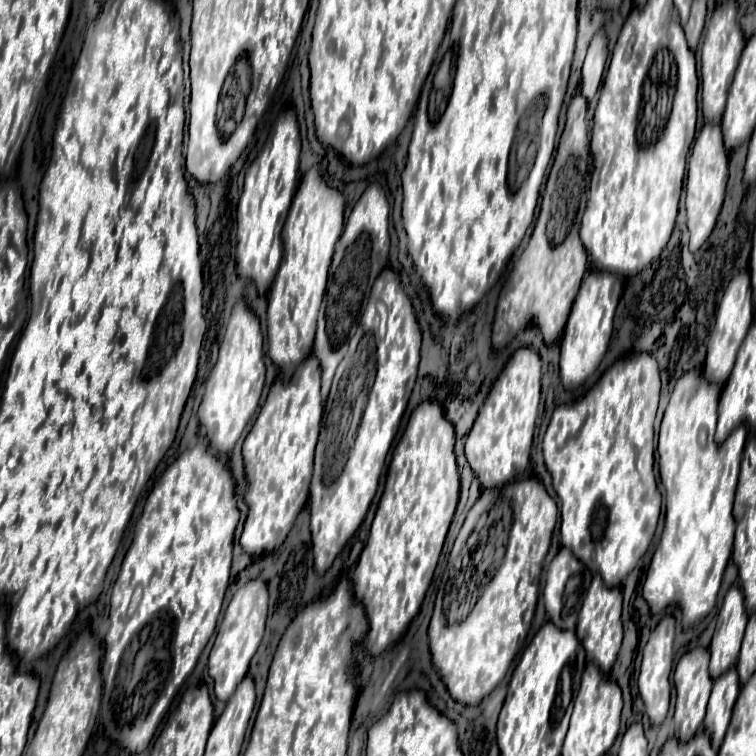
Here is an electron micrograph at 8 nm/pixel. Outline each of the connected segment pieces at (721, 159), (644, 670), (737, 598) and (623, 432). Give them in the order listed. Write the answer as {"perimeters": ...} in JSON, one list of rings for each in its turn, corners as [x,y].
{"perimeters":[[[[704,124],[698,138],[694,140],[686,174],[686,212],[688,212],[688,232],[690,232],[692,252],[696,252],[706,242],[716,224],[720,206],[724,202],[726,180],[728,180],[728,150],[722,142],[720,124]]],[[[662,616],[662,620],[652,630],[652,634],[650,634],[650,638],[648,638],[646,646],[644,646],[642,666],[640,666],[640,676],[638,676],[640,696],[642,696],[644,704],[646,704],[648,718],[656,726],[662,724],[662,720],[666,718],[668,704],[670,704],[670,672],[672,672],[672,660],[674,660],[672,642],[674,642],[674,616]]],[[[730,586],[722,608],[716,616],[716,630],[710,642],[710,676],[718,678],[722,672],[732,668],[738,660],[740,642],[748,622],[744,596],[738,586]]],[[[642,352],[642,354],[632,354],[626,356],[622,360],[616,360],[602,376],[600,380],[576,402],[572,404],[562,404],[556,406],[548,424],[548,430],[544,434],[544,442],[542,442],[542,450],[544,450],[544,462],[548,472],[552,474],[552,484],[554,490],[562,502],[560,506],[560,516],[562,516],[562,546],[570,548],[572,554],[582,560],[590,570],[598,572],[604,578],[606,586],[618,586],[628,574],[630,570],[636,566],[636,562],[644,556],[644,552],[648,550],[648,544],[654,536],[656,524],[658,524],[658,516],[660,516],[660,504],[662,504],[662,496],[656,490],[656,478],[654,478],[654,418],[656,418],[656,408],[658,408],[658,398],[660,398],[660,376],[658,376],[658,362],[650,352]]]]}

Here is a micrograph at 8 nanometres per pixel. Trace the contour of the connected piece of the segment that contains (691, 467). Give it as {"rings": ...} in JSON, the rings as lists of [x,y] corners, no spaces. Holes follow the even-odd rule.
{"rings":[[[700,368],[684,372],[674,384],[658,436],[660,478],[666,488],[666,524],[654,550],[642,594],[652,614],[678,602],[684,614],[684,628],[714,608],[720,580],[732,554],[732,502],[748,430],[740,426],[740,430],[728,436],[724,446],[716,446],[714,430],[720,392],[722,386],[708,382]],[[700,432],[708,434],[706,444],[700,444]]]}

